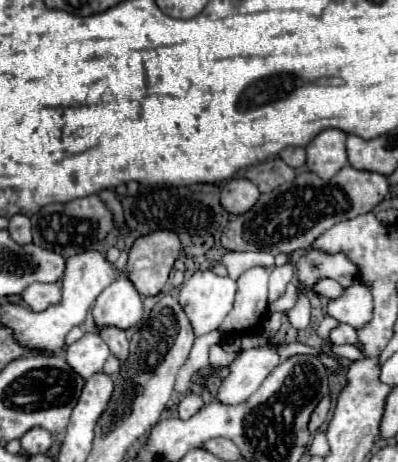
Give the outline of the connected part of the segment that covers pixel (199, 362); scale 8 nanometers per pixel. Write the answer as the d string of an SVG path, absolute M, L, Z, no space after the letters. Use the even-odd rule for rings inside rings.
M219 329L197 337L194 340L192 349L189 354L189 359L183 363L183 367L177 373L177 383L175 383L175 391L187 391L187 387L191 385L191 375L199 369L207 369L209 363L209 348L213 343L217 343L221 339Z

